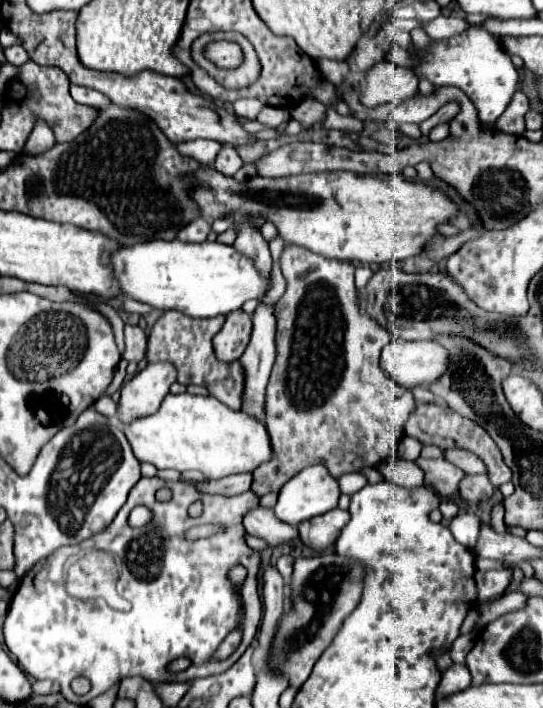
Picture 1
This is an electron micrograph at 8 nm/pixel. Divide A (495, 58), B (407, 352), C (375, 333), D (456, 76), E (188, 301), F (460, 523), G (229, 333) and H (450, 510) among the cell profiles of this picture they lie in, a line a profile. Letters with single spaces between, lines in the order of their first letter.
A D
B
C
E
F
G
H

